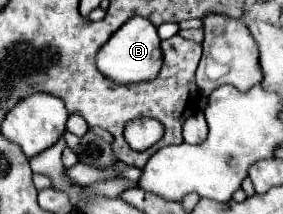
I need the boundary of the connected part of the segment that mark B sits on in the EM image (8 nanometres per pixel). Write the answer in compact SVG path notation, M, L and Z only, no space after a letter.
M142 16L130 18L130 22L116 30L116 34L98 50L96 66L108 80L124 86L154 80L162 68L162 48L156 26Z

